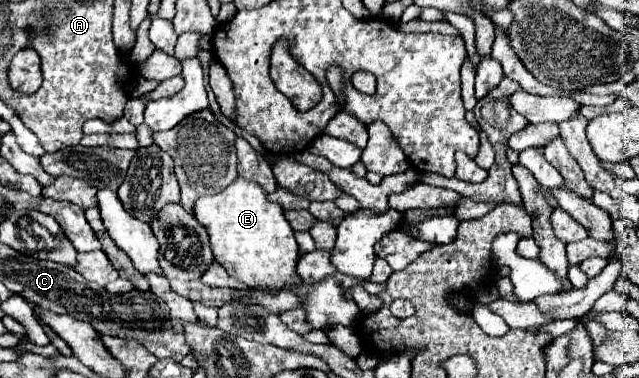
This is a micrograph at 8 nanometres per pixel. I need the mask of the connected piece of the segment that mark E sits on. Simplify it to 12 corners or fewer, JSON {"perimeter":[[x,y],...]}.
{"perimeter":[[244,177],[200,195],[214,259],[250,289],[300,281],[282,207]]}

